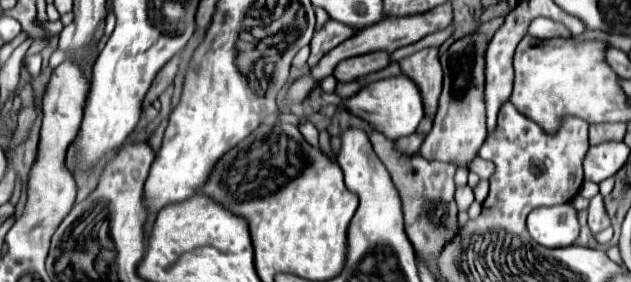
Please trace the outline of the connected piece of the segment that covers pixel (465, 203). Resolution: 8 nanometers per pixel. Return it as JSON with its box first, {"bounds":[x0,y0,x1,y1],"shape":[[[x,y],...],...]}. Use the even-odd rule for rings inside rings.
{"bounds":[455,185,473,211],"shape":[[[469,185],[457,187],[457,189],[455,189],[455,197],[457,197],[457,207],[459,207],[461,211],[467,211],[469,205],[473,203],[473,191],[471,191]]]}

